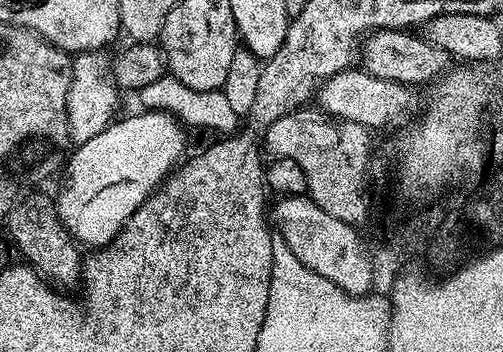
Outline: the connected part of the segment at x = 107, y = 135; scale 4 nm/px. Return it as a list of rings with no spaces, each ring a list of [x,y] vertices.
[[[148,109],[142,114],[145,115],[117,118],[98,137],[79,144],[67,160],[64,188],[60,199],[58,195],[55,200],[56,210],[69,236],[85,248],[107,247],[129,217],[185,158],[185,128],[180,119],[161,110]]]

